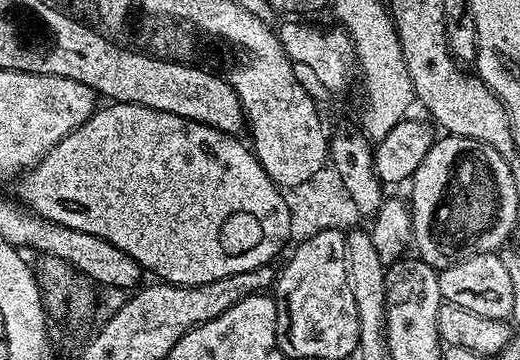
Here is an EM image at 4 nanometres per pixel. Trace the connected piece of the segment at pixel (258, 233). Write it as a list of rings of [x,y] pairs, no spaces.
[[[108,103],[97,108],[86,123],[82,123],[74,131],[70,131],[45,154],[41,161],[36,162],[23,174],[20,181],[20,197],[27,208],[44,217],[47,221],[58,223],[62,227],[70,227],[74,231],[86,231],[90,235],[98,235],[106,239],[106,243],[114,243],[118,251],[126,251],[130,259],[140,264],[145,274],[153,273],[153,278],[169,285],[201,285],[214,283],[214,279],[226,279],[226,275],[238,275],[242,271],[254,271],[264,265],[272,265],[279,255],[280,248],[290,241],[290,211],[286,211],[286,199],[280,186],[266,175],[262,163],[256,158],[255,152],[247,144],[240,142],[239,136],[223,133],[217,129],[206,127],[197,121],[187,121],[178,115],[170,115],[166,111],[158,111],[154,107],[129,105],[127,103]]]

